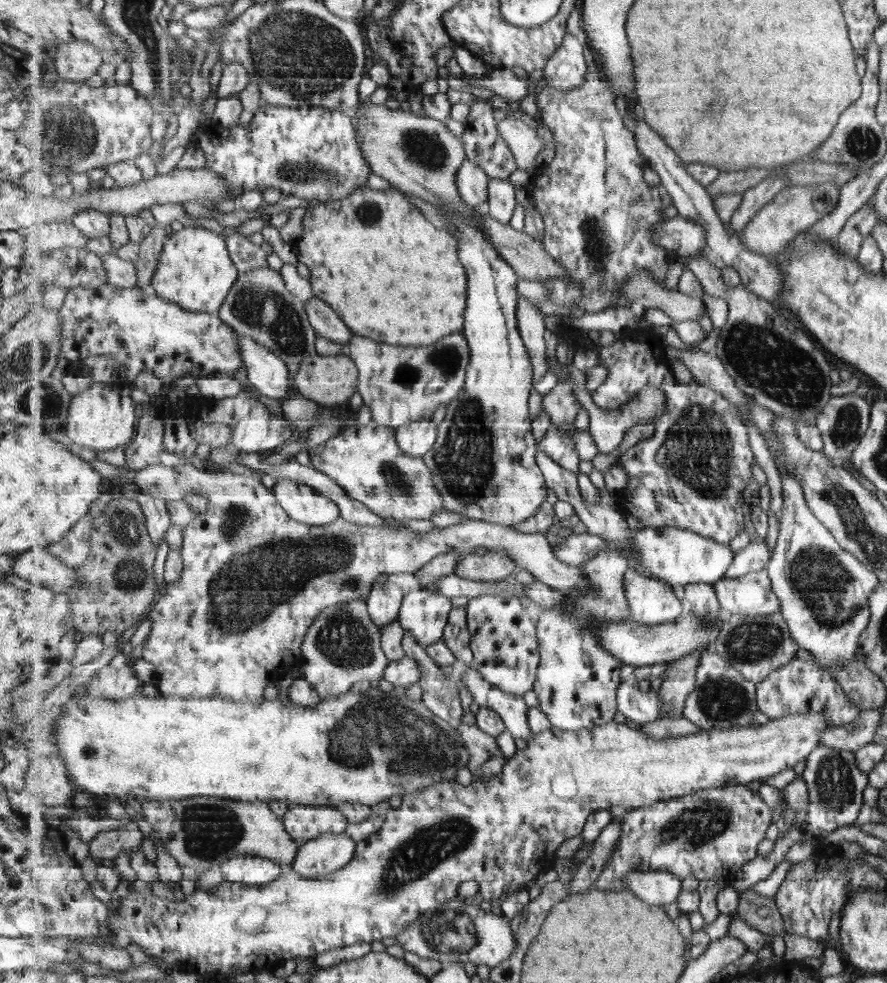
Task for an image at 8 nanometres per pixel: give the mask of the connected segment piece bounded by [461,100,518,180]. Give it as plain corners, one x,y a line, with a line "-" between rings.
485,101
473,102
461,140
469,160
483,167
490,178
507,180
518,168
516,156
509,150
489,112

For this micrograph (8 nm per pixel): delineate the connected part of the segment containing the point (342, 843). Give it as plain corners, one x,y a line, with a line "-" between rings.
326,833
303,843
293,869
303,879
317,881
347,867
353,860
358,842
347,834

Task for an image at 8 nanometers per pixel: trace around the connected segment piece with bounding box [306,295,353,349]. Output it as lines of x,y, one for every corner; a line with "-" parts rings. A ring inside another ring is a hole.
316,295
306,304
310,324
315,333
321,338
327,338
335,344
341,344
347,349
349,340
353,338
353,332
345,326
345,322
339,318
339,314
323,302

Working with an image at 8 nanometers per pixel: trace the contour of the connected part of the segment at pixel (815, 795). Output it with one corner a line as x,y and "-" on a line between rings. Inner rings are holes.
820,746
807,758
802,779
809,790
809,809
805,819
804,833
806,836
819,838
837,828
851,826
863,808
863,792
869,785
855,760
855,753
835,750
829,746

